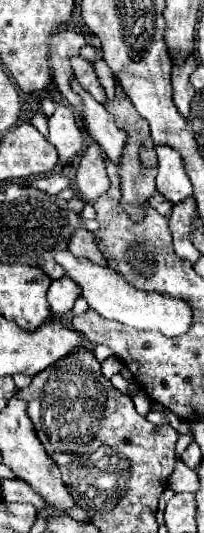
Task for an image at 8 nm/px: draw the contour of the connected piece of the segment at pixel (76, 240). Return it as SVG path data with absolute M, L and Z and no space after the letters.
M79 228L75 232L75 236L69 242L69 252L75 256L83 256L83 258L87 258L99 266L107 266L107 260L103 258L103 254L99 252L99 248L95 244L93 232L89 232L87 228Z

